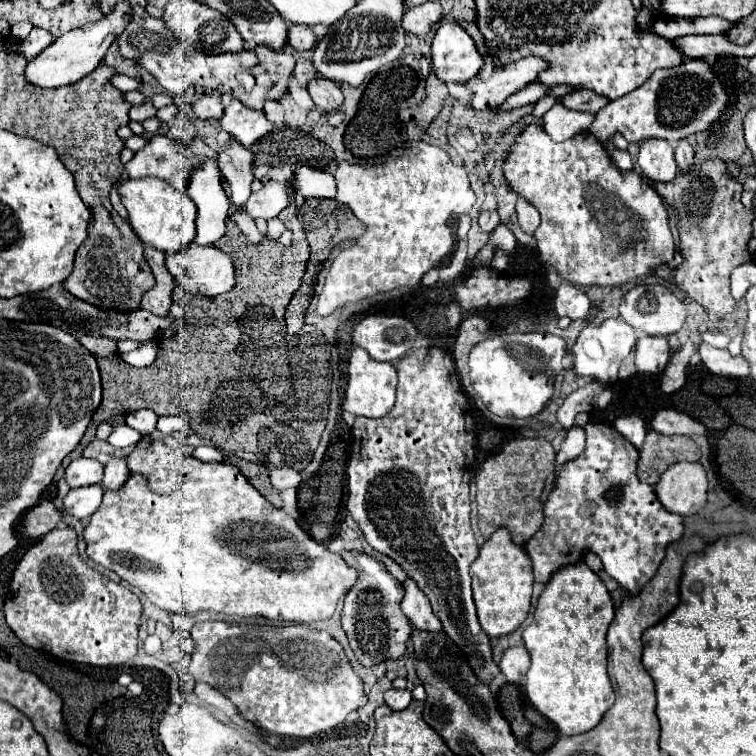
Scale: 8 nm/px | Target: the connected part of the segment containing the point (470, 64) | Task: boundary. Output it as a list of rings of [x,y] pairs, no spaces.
[[[445,23],[437,29],[431,45],[433,69],[441,83],[465,83],[483,67],[473,39],[455,23]]]

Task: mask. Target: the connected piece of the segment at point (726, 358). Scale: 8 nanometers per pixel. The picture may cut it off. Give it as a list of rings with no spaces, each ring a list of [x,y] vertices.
[[[701,341],[699,344],[699,353],[701,353],[703,365],[705,365],[711,373],[721,375],[721,377],[747,377],[747,375],[751,373],[749,361],[745,361],[741,355],[731,355],[728,346],[729,343],[727,343],[727,347],[711,347],[709,343],[703,343],[703,341]]]

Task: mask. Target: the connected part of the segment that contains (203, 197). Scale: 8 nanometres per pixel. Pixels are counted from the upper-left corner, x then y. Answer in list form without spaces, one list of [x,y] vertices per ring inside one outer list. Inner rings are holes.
[[[203,159],[201,165],[193,169],[189,197],[197,205],[195,243],[213,245],[225,233],[225,219],[231,205],[221,185],[219,167],[213,159]]]

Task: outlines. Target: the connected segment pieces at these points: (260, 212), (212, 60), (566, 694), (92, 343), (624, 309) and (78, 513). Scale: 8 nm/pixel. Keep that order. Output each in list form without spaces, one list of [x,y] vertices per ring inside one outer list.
[[[269,181],[263,185],[261,191],[251,193],[249,201],[245,203],[247,215],[253,219],[273,219],[289,205],[287,197],[287,183],[279,181]]]
[[[133,17],[117,43],[123,57],[141,63],[171,95],[181,95],[187,87],[199,85],[219,93],[229,93],[251,109],[263,109],[267,99],[279,99],[283,93],[287,93],[287,79],[295,67],[295,57],[291,53],[273,51],[269,47],[255,47],[241,53],[205,55],[195,47],[177,43],[165,21],[155,17]]]
[[[575,563],[551,575],[549,583],[545,585],[537,601],[533,623],[523,631],[525,647],[531,653],[531,669],[527,673],[525,695],[543,717],[555,723],[561,735],[579,735],[593,729],[615,701],[611,681],[607,675],[607,645],[605,645],[607,627],[613,615],[615,607],[603,581],[585,563]]]
[[[83,337],[79,343],[95,357],[109,357],[117,353],[117,341],[111,341],[105,337]]]
[[[635,285],[619,305],[621,319],[627,321],[633,329],[639,329],[647,335],[671,335],[677,333],[687,317],[685,305],[677,299],[665,285]]]
[[[101,483],[85,485],[79,489],[71,489],[67,493],[65,509],[75,517],[85,519],[85,517],[91,517],[99,509],[101,499],[103,499],[103,485]]]

